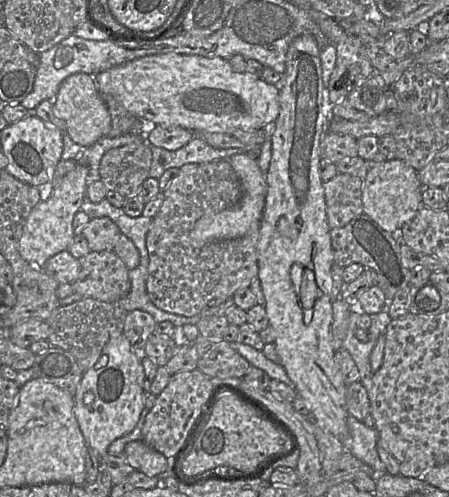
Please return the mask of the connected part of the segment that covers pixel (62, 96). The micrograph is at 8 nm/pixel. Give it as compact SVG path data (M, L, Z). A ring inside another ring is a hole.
M75 73L67 77L60 85L53 99L53 110L56 117L66 125L66 132L73 142L83 148L94 145L111 130L111 116L95 83L94 76L86 73Z

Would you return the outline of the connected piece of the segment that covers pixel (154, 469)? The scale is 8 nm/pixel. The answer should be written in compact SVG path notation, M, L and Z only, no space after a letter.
M142 440L127 443L123 453L135 471L142 472L149 477L158 477L168 468L167 458Z

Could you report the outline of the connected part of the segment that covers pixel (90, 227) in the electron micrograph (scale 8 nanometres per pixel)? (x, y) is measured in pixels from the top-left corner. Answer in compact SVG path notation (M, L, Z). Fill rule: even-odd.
M100 217L90 219L82 235L92 252L113 251L121 231L108 217Z

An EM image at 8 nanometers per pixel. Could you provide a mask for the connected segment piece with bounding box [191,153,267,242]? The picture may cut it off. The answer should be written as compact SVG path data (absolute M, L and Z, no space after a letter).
M244 153L229 156L225 160L236 173L242 188L242 196L239 202L232 208L216 214L204 215L194 225L191 231L191 239L194 242L212 242L221 240L232 240L243 237L248 233L252 223L261 220L264 209L267 183L257 162Z

